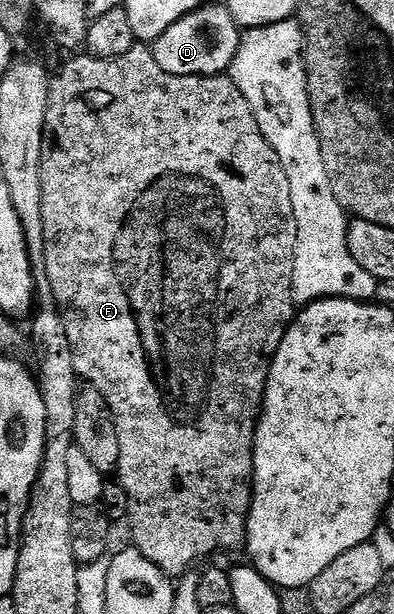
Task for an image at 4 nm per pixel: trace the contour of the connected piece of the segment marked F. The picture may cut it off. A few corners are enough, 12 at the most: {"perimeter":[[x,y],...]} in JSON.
{"perimeter":[[74,55],[44,261],[133,544],[246,539],[292,187],[228,75]]}

